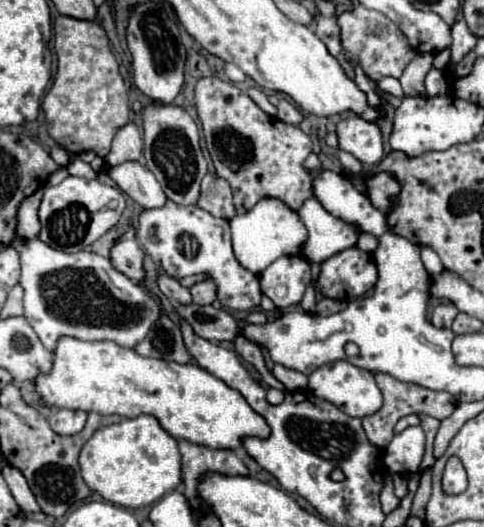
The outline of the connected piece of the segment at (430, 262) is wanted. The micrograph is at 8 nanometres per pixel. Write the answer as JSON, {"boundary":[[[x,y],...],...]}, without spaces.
{"boundary":[[[422,246],[422,262],[424,262],[424,268],[428,270],[430,276],[440,274],[440,272],[444,270],[444,266],[442,266],[438,254],[436,254],[432,248],[428,248],[428,246]]]}

